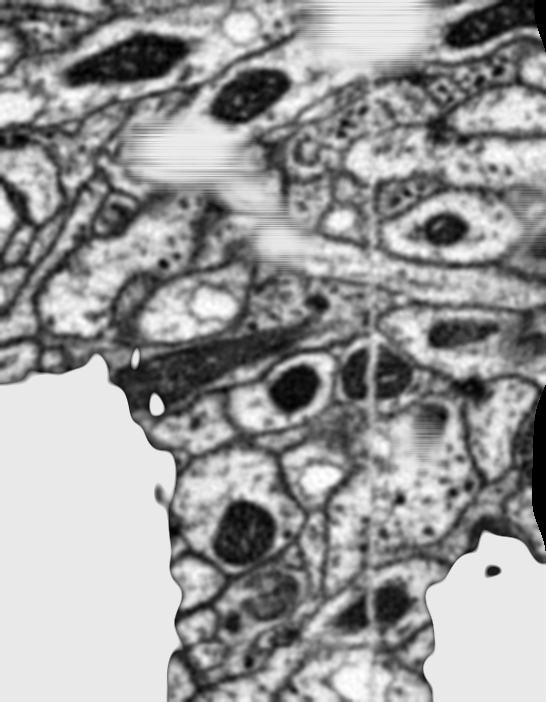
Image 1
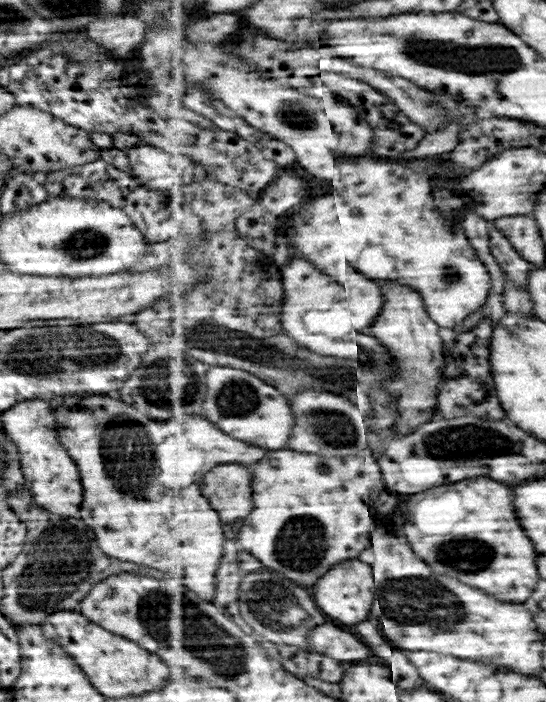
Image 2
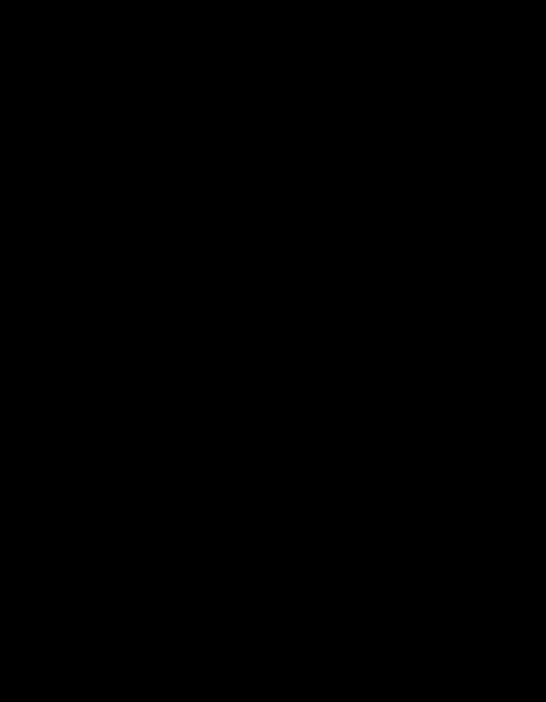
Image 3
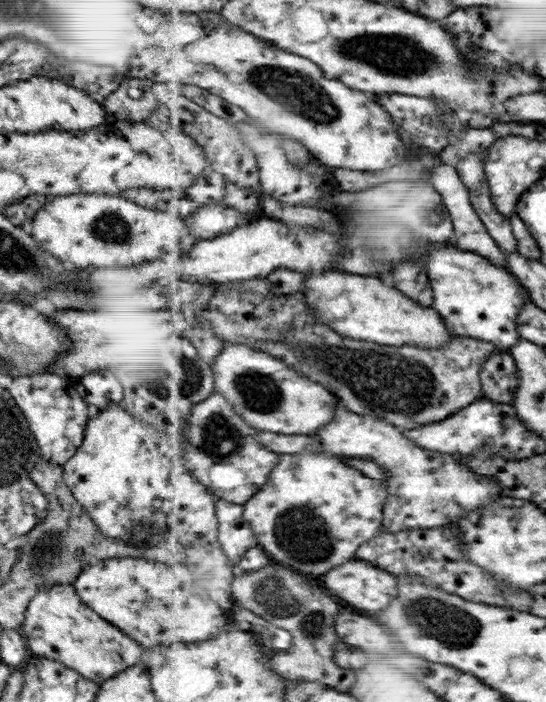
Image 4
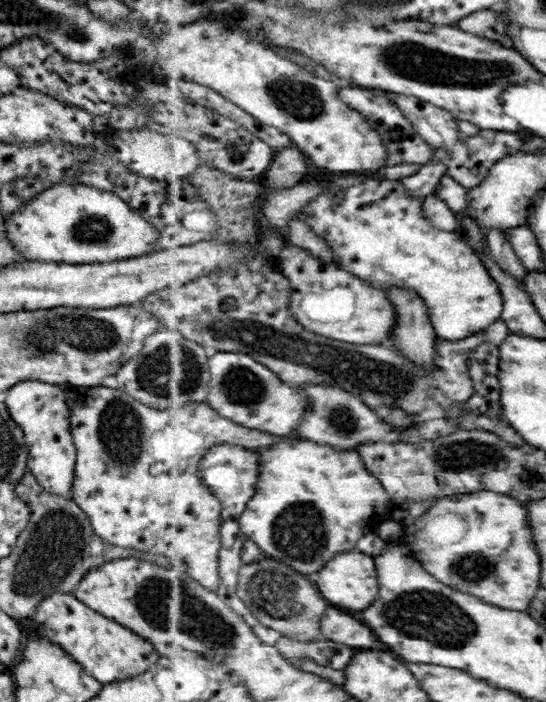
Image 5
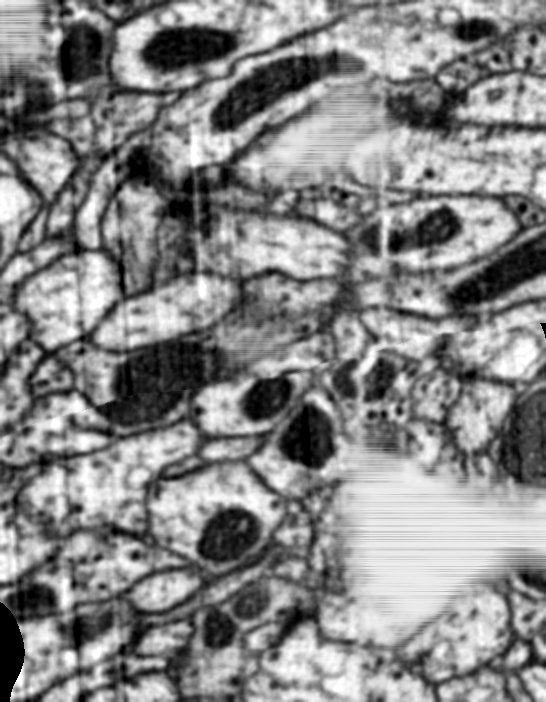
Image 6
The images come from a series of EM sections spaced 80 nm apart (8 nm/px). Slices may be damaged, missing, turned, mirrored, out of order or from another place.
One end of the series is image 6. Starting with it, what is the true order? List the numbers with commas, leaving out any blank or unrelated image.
6, 4, 1, 5, 2

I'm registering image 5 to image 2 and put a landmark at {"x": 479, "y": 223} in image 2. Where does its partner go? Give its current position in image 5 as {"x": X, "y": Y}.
{"x": 481, "y": 237}

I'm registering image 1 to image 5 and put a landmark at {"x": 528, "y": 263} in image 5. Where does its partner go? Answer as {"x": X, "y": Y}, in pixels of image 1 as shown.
{"x": 17, "y": 263}

